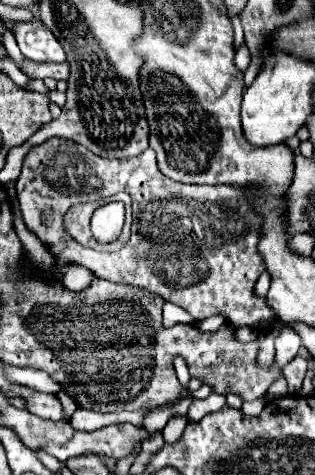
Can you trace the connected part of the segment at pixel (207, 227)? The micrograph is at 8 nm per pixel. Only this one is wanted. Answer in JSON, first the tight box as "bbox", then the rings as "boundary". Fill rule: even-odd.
{"bbox":[16,137,276,328],"boundary":[[[52,137],[28,151],[24,157],[22,173],[16,183],[18,201],[22,209],[22,217],[26,227],[40,237],[40,241],[48,247],[52,255],[62,255],[70,263],[80,263],[88,267],[96,277],[136,285],[158,293],[164,301],[180,305],[186,309],[196,321],[206,319],[210,315],[222,315],[226,323],[232,327],[268,328],[276,321],[276,313],[266,303],[266,297],[258,297],[254,293],[254,285],[264,271],[264,259],[260,257],[260,227],[264,219],[256,213],[252,205],[252,197],[256,187],[238,187],[238,185],[184,185],[176,183],[164,173],[160,173],[156,165],[156,155],[152,147],[136,157],[128,157],[124,161],[118,159],[102,159],[76,145],[68,139]],[[118,191],[126,191],[134,199],[134,227],[132,237],[126,247],[118,253],[98,253],[94,249],[86,249],[76,243],[62,227],[62,217],[70,209],[70,205],[82,201],[94,201],[106,195],[114,195]]]}

